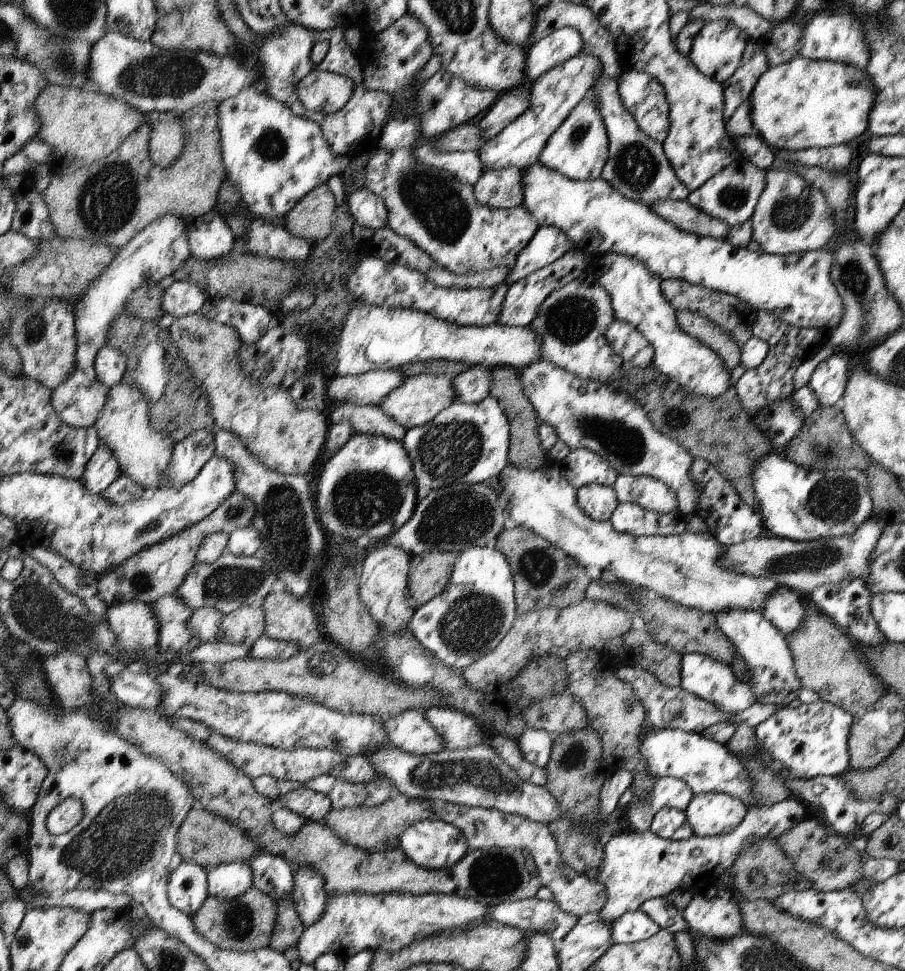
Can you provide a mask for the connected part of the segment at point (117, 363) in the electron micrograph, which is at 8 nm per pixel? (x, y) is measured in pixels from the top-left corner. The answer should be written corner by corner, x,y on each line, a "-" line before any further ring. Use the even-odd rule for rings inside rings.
105,345
95,359
96,378
108,388
119,385
126,372
126,361
127,357
116,346

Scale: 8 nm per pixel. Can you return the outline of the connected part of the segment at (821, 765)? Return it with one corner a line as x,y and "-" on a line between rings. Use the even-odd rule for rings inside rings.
819,699
812,704
798,705
798,708
786,706
774,712
768,720
758,724
755,730
757,741
770,752
772,760
779,762
781,770
786,770
792,778
802,778
804,782
818,776
840,776
849,770
850,754
848,754
848,736
853,716
846,710

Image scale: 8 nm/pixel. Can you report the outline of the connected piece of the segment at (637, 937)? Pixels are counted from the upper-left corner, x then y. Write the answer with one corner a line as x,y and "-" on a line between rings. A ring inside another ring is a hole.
630,910
622,914
620,918
616,918
610,924
610,932
612,932
612,942
633,944
647,940
650,936
654,936
656,932
660,932
660,926
644,914
642,910

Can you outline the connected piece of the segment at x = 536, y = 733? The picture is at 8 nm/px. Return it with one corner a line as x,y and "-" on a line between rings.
528,729
517,739
520,752
528,762
537,766
548,764
554,736
544,730

